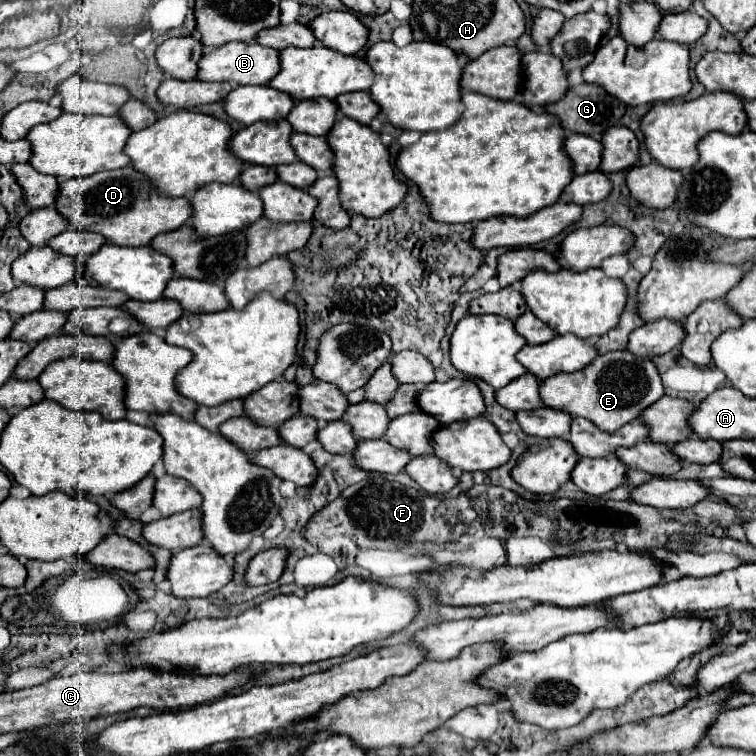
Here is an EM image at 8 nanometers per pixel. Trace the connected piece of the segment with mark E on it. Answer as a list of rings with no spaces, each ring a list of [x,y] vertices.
[[[610,351],[608,355],[598,355],[594,359],[594,363],[590,363],[582,371],[560,373],[560,375],[544,379],[540,393],[542,393],[542,401],[544,401],[546,407],[566,411],[572,417],[586,417],[586,419],[594,421],[600,429],[616,431],[622,425],[638,419],[640,413],[646,407],[650,407],[652,403],[656,403],[664,395],[664,385],[662,385],[660,373],[658,373],[658,369],[656,369],[656,365],[654,365],[652,359],[644,359],[642,361],[642,359],[634,357],[630,351]]]

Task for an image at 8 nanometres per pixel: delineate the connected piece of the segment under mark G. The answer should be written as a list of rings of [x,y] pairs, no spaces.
[[[582,83],[582,85],[576,85],[576,87],[570,87],[566,97],[556,101],[556,103],[550,103],[546,107],[546,111],[550,111],[552,115],[556,115],[560,121],[562,121],[562,127],[570,133],[584,133],[584,135],[590,135],[594,139],[602,139],[604,131],[612,125],[620,125],[620,119],[624,117],[628,105],[612,95],[608,95],[604,91],[604,87],[600,85],[592,85],[592,83]]]

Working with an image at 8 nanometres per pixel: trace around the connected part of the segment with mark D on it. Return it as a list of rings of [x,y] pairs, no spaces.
[[[132,165],[114,171],[100,171],[84,179],[62,181],[56,209],[68,217],[74,227],[100,233],[108,241],[126,247],[148,245],[158,233],[174,231],[192,217],[188,197],[168,197],[158,193],[152,179],[136,171]]]

